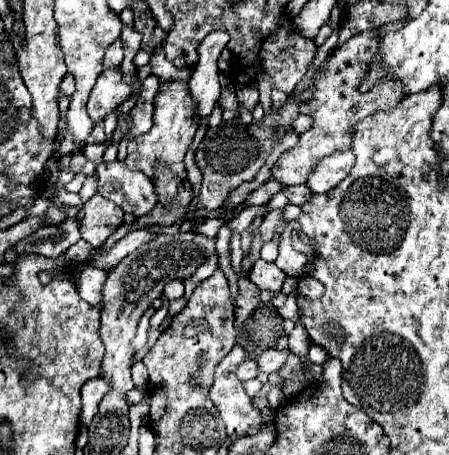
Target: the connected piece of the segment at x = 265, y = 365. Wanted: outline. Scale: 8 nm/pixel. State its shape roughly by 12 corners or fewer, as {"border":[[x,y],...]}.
{"border":[[264,350],[258,358],[260,372],[282,368],[288,350]]}

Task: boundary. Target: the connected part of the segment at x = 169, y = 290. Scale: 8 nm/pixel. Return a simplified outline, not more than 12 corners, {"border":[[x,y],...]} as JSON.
{"border":[[181,279],[166,284],[163,294],[169,301],[184,294]]}

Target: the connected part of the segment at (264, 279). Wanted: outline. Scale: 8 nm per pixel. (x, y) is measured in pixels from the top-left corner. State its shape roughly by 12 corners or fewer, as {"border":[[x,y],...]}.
{"border":[[256,260],[250,280],[260,290],[280,292],[286,274]]}

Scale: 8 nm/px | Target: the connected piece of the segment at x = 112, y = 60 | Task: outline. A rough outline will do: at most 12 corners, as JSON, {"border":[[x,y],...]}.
{"border":[[116,40],[104,56],[104,70],[120,68],[122,40]]}

